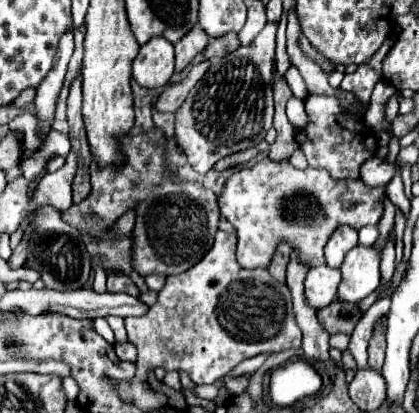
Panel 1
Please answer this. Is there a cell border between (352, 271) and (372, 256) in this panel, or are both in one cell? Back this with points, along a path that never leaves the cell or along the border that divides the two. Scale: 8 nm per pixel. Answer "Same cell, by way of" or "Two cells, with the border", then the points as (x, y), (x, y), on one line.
Same cell, by way of (365, 270)

